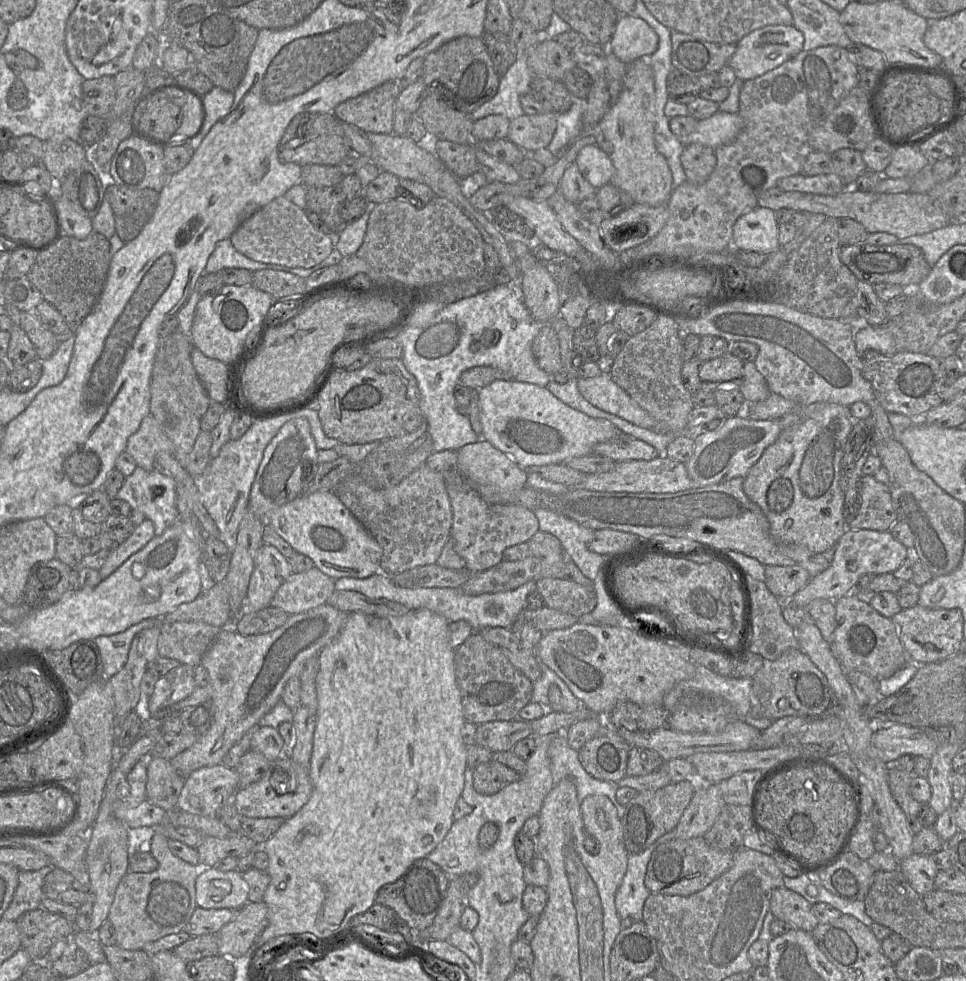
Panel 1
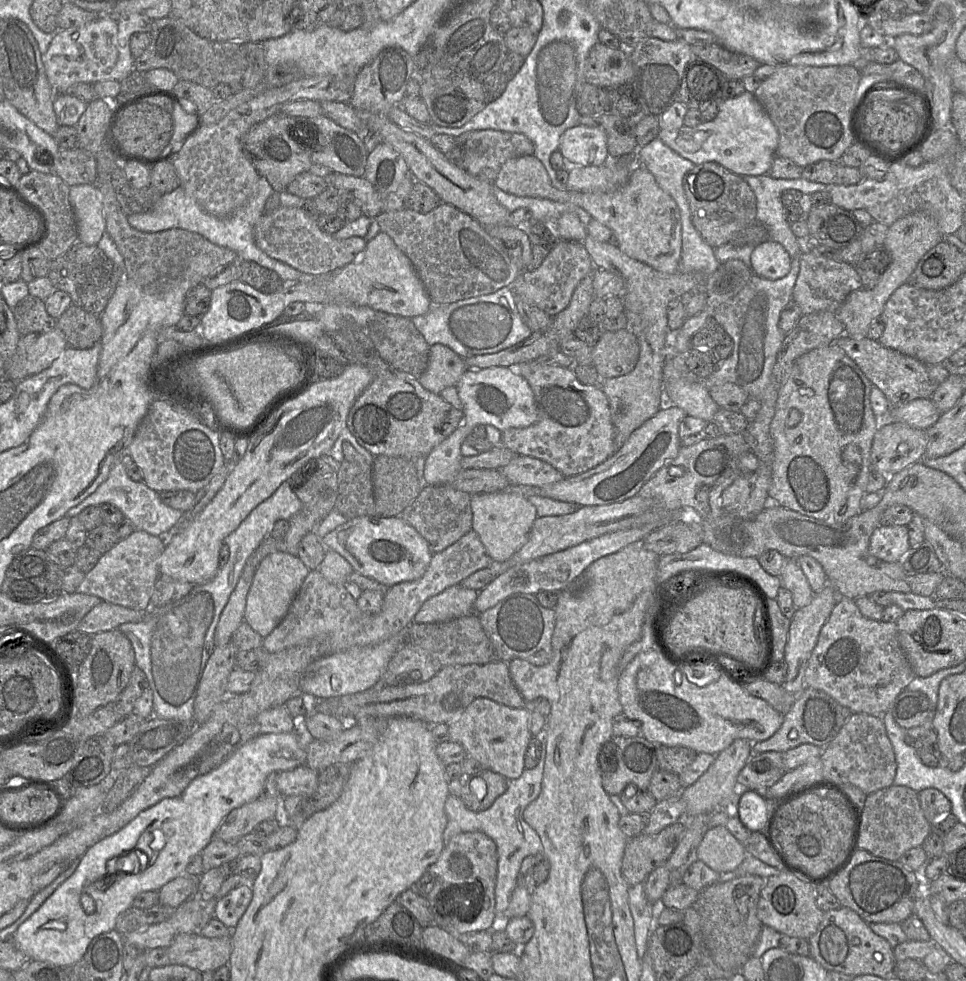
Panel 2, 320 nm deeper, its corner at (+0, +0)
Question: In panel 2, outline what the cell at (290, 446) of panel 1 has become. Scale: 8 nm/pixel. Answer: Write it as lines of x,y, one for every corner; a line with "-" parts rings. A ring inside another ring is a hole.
245,564
238,583
224,607
214,635
215,646
225,646
231,642
232,636
244,621
247,596
257,566

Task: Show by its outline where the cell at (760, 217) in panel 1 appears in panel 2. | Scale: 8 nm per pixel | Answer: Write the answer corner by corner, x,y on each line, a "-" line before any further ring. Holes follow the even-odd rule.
767,239
753,248
750,268
754,275
777,280
789,273
791,259
789,253
779,242

